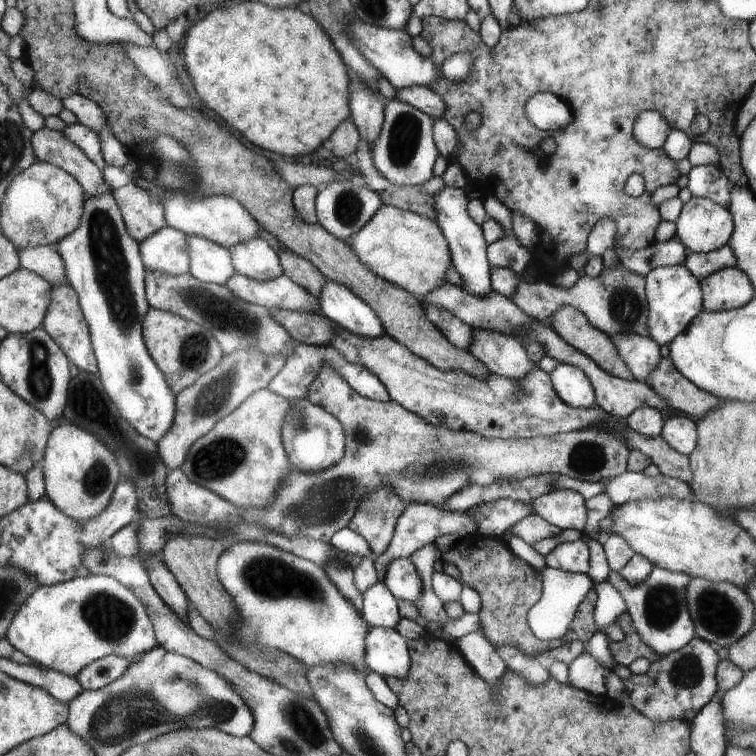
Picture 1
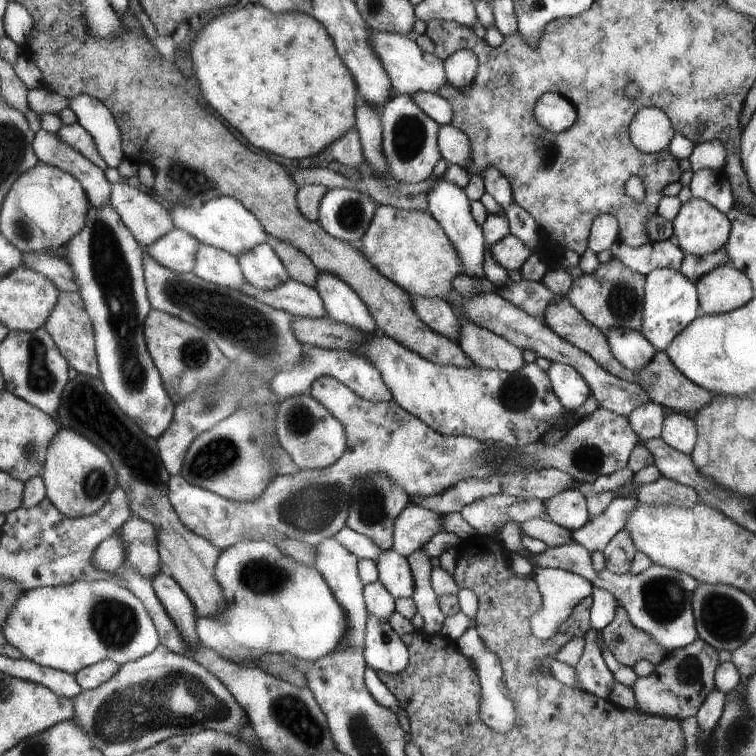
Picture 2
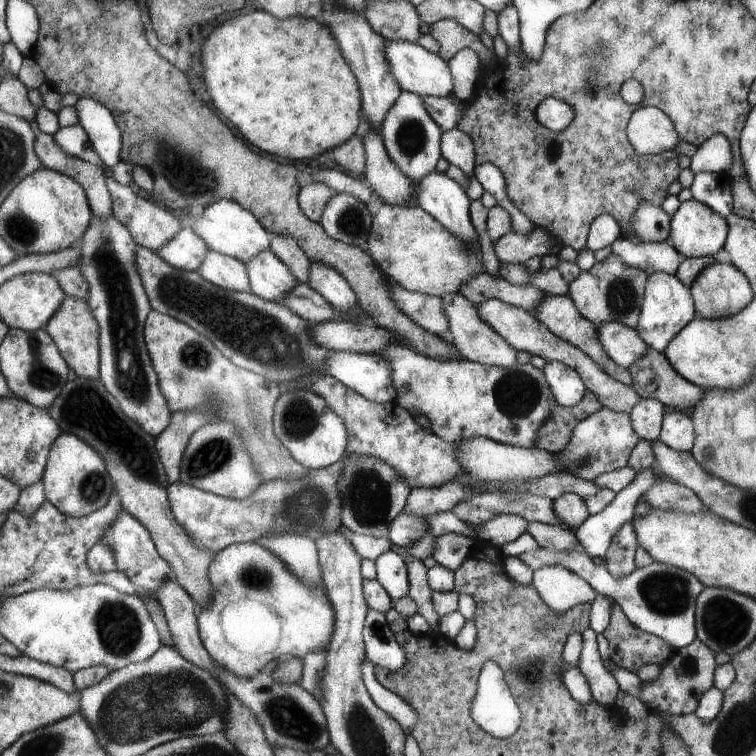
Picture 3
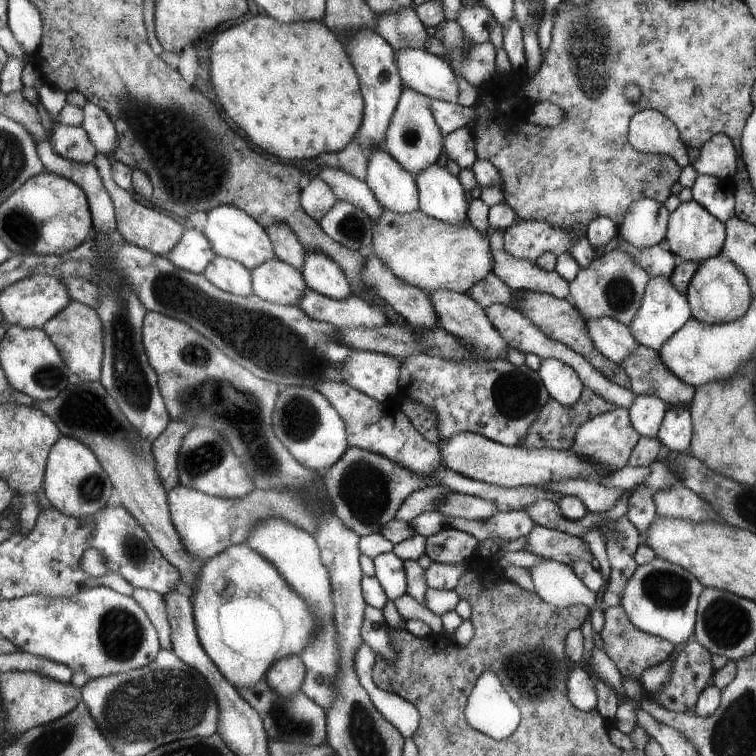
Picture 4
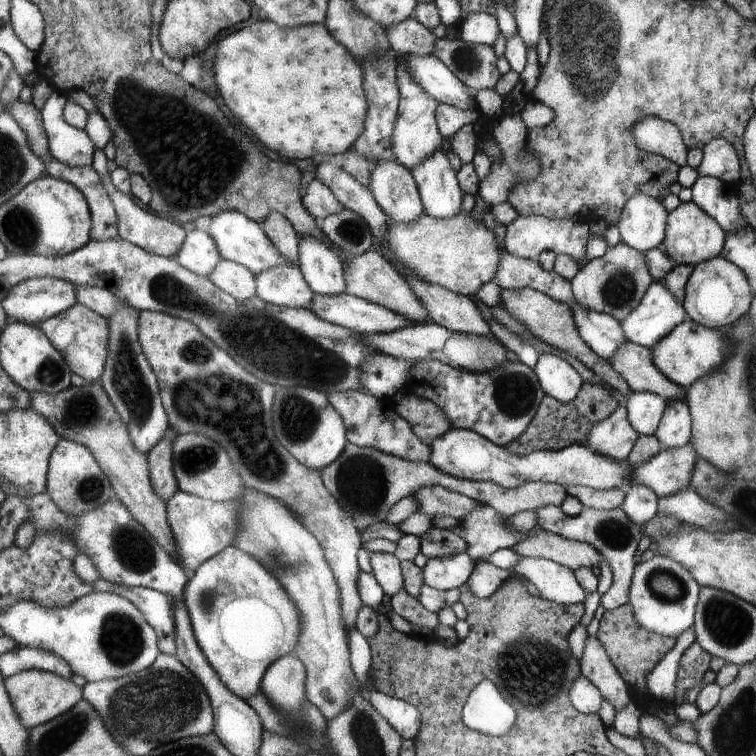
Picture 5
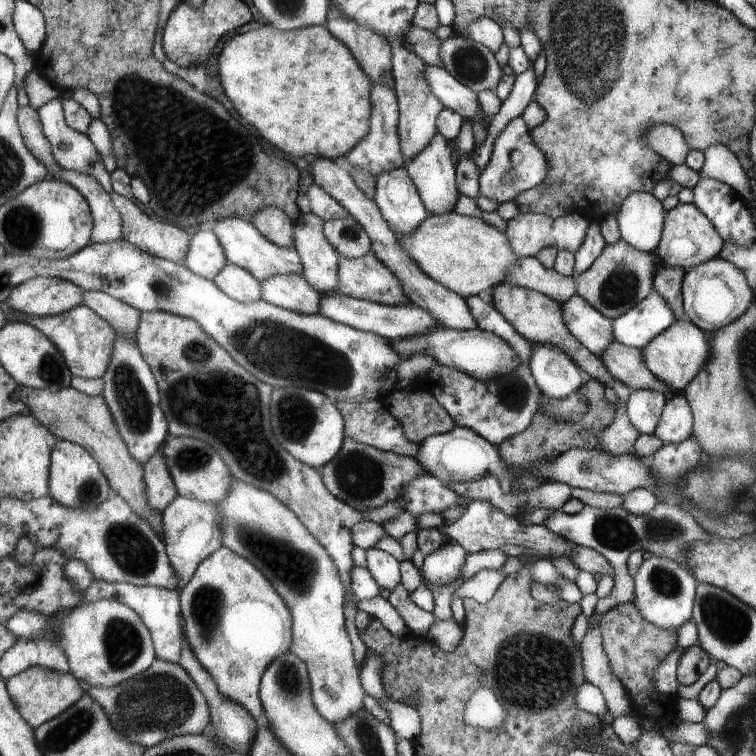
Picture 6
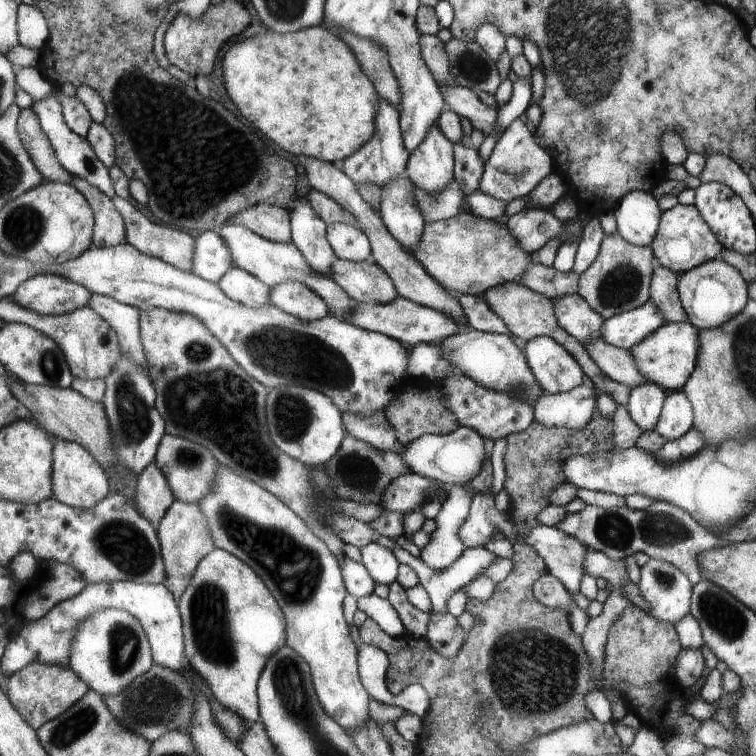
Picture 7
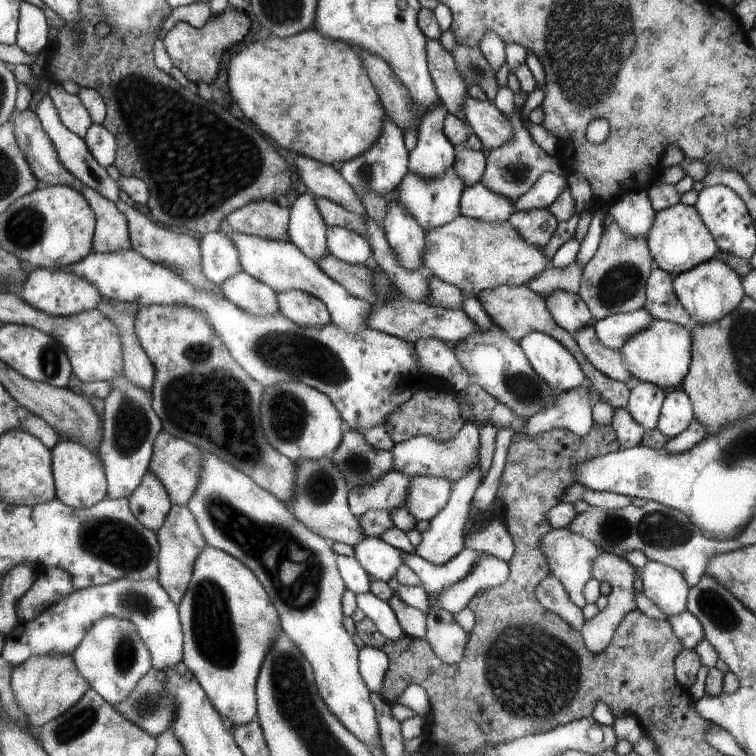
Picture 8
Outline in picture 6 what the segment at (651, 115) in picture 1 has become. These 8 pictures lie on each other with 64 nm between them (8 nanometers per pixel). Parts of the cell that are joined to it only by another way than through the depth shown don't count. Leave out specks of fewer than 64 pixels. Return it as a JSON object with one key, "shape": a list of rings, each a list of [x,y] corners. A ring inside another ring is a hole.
{"shape":[[[655,125],[646,129],[644,137],[662,159],[668,160],[671,165],[683,164],[690,146],[677,127]]]}

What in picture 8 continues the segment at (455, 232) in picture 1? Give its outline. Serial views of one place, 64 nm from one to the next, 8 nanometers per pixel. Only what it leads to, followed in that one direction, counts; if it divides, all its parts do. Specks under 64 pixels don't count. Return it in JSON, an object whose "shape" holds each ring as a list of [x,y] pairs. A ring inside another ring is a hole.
{"shape":[[[441,101],[429,107],[418,126],[416,146],[408,155],[408,173],[424,179],[438,179],[456,158],[454,147],[444,133],[447,109]]]}

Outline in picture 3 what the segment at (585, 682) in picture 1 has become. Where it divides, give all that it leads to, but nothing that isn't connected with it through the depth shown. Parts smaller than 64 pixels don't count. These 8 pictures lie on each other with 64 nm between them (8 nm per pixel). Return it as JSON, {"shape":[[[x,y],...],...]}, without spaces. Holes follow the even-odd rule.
{"shape":[[[589,627],[580,632],[582,649],[577,668],[584,674],[589,685],[592,698],[602,707],[614,710],[614,698],[618,691],[613,675],[604,667],[595,642],[596,632]]]}

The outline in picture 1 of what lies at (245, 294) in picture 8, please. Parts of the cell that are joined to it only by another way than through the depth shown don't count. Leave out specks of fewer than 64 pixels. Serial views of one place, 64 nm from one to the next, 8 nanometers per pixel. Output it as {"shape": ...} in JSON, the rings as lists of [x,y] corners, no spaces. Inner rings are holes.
{"shape":[[[186,235],[186,251],[190,260],[188,273],[197,280],[224,285],[237,274],[230,259],[230,252],[221,245],[195,235]]]}

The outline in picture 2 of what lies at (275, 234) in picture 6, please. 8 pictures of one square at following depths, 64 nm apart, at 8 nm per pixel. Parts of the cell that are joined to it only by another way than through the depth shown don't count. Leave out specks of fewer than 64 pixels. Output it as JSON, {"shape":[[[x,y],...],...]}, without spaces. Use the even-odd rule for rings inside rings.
{"shape":[[[273,240],[271,247],[273,252],[280,257],[291,280],[314,288],[318,270],[305,253],[287,241]]]}

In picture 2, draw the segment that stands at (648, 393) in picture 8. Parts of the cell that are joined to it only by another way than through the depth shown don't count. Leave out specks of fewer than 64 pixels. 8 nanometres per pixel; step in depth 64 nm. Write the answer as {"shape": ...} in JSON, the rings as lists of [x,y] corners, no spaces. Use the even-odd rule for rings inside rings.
{"shape":[[[647,401],[637,405],[627,417],[641,440],[656,439],[663,430],[663,407],[656,402]]]}

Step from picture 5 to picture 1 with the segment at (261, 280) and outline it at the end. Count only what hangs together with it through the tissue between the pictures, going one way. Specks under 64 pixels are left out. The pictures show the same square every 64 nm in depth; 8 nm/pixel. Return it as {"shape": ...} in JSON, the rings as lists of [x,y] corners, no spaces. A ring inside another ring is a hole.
{"shape":[[[261,238],[236,244],[228,251],[234,269],[241,276],[265,282],[284,274],[277,252]]]}

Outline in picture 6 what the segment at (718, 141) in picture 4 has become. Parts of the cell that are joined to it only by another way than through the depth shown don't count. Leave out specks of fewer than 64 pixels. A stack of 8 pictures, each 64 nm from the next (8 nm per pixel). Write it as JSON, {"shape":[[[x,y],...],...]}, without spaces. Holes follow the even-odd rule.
{"shape":[[[712,145],[702,150],[702,153],[704,161],[698,170],[701,179],[727,183],[745,203],[753,200],[745,172],[741,169],[737,157],[726,146]]]}

